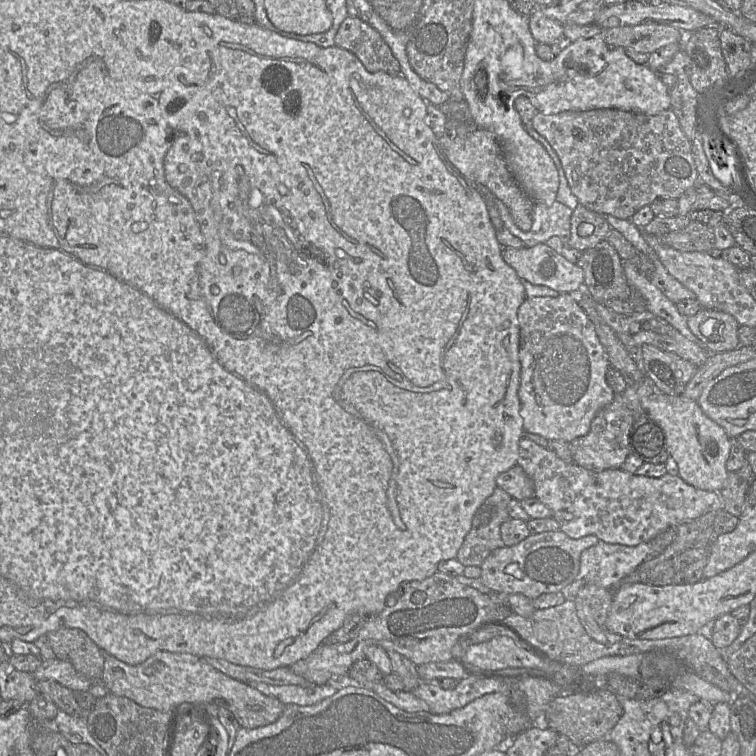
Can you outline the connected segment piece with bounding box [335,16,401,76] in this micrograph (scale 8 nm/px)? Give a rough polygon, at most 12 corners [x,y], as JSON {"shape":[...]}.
{"shape":[[359,17],[341,23],[335,45],[369,72],[401,75],[380,33]]}

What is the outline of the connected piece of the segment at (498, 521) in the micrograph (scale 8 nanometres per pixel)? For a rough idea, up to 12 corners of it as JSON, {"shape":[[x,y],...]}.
{"shape":[[497,486],[480,505],[456,556],[481,566],[505,546],[510,494]]}

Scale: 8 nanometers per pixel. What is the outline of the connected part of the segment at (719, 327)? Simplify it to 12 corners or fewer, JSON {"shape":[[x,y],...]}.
{"shape":[[701,308],[687,324],[711,353],[739,346],[730,314]]}

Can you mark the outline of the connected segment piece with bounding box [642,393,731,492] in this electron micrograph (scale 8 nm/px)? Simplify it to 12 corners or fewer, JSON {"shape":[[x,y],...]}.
{"shape":[[682,395],[642,408],[663,430],[679,476],[720,492],[731,447],[724,429]]}

